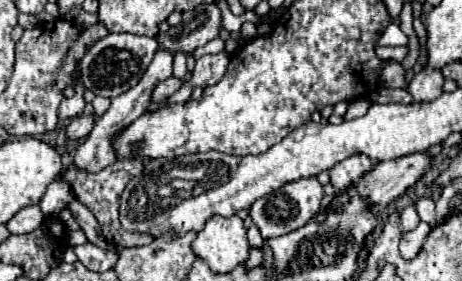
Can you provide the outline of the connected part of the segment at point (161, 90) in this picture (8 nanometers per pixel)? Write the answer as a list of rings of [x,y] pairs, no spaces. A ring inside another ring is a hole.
[[[174,76],[168,78],[168,80],[162,80],[160,84],[154,86],[150,100],[152,100],[152,102],[164,102],[164,100],[170,98],[170,96],[180,88],[180,86],[182,86],[182,80],[174,78]]]

